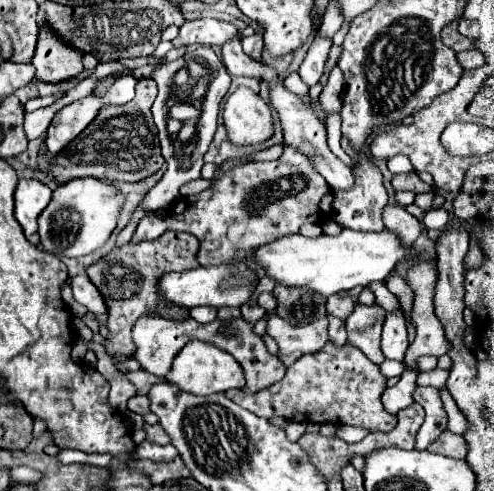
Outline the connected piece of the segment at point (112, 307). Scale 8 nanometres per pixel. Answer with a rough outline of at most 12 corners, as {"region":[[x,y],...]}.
{"region":[[167,231],[85,269],[107,305],[111,357],[135,353],[141,315],[187,319],[157,279],[199,265],[199,239]]}

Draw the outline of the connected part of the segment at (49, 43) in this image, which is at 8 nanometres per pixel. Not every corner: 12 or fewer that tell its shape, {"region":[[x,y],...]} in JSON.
{"region":[[39,35],[35,77],[63,83],[83,71],[83,55]]}

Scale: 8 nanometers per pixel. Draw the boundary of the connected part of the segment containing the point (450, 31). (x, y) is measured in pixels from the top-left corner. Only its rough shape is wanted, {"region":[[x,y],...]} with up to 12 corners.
{"region":[[459,21],[445,25],[441,39],[455,53],[473,47],[471,39],[457,31]]}

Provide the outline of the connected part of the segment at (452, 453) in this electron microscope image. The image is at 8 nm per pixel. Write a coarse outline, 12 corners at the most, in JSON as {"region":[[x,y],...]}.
{"region":[[445,431],[429,451],[451,459],[467,457],[467,441]]}

